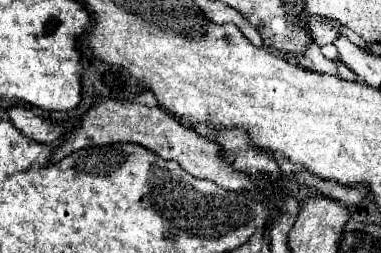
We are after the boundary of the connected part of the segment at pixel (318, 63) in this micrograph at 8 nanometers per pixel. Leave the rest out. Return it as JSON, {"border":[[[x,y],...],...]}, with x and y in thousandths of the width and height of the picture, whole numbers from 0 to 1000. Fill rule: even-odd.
{"border":[[[827,166],[806,174],[801,182],[801,206],[780,213],[780,237],[785,237],[785,253],[795,253],[811,277],[848,285],[848,292],[885,292],[885,253],[874,237],[858,237],[843,213],[843,198],[837,198],[837,182]]]}

